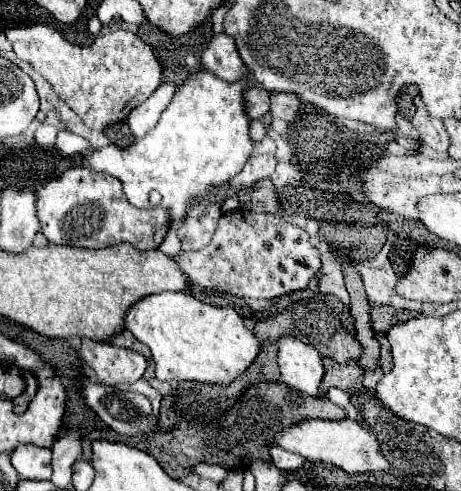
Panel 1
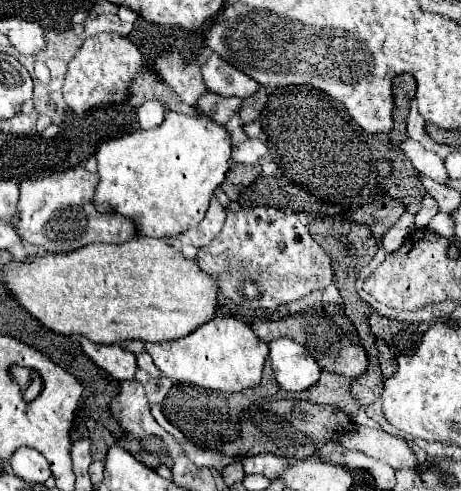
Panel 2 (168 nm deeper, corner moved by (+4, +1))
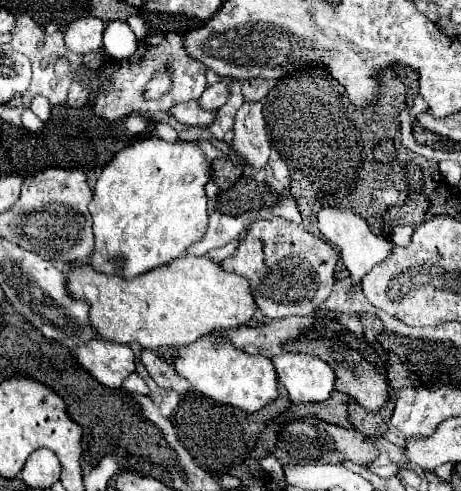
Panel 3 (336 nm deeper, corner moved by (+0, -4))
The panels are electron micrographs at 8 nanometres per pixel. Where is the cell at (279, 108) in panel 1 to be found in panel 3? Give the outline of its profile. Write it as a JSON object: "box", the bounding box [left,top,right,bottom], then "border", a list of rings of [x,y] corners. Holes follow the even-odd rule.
{"box":[199,78,229,110],"border":[[[223,78],[221,82],[209,86],[203,96],[199,98],[199,104],[207,110],[219,110],[227,100],[229,100],[229,82],[227,78]]]}

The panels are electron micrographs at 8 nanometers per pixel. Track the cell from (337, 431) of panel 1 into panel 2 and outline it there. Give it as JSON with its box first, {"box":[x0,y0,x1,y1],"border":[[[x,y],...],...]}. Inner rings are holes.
{"box":[339,427,417,469],"border":[[[357,427],[355,433],[341,433],[339,445],[349,451],[361,451],[371,459],[389,463],[393,469],[415,469],[417,455],[399,435],[389,435],[381,429]]]}

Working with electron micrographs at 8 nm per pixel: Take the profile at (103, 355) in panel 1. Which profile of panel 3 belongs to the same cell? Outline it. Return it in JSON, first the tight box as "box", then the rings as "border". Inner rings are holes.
{"box":[73,338,135,388],"border":[[[97,338],[79,346],[73,356],[97,382],[109,388],[121,388],[125,378],[135,372],[135,356],[127,344]]]}

